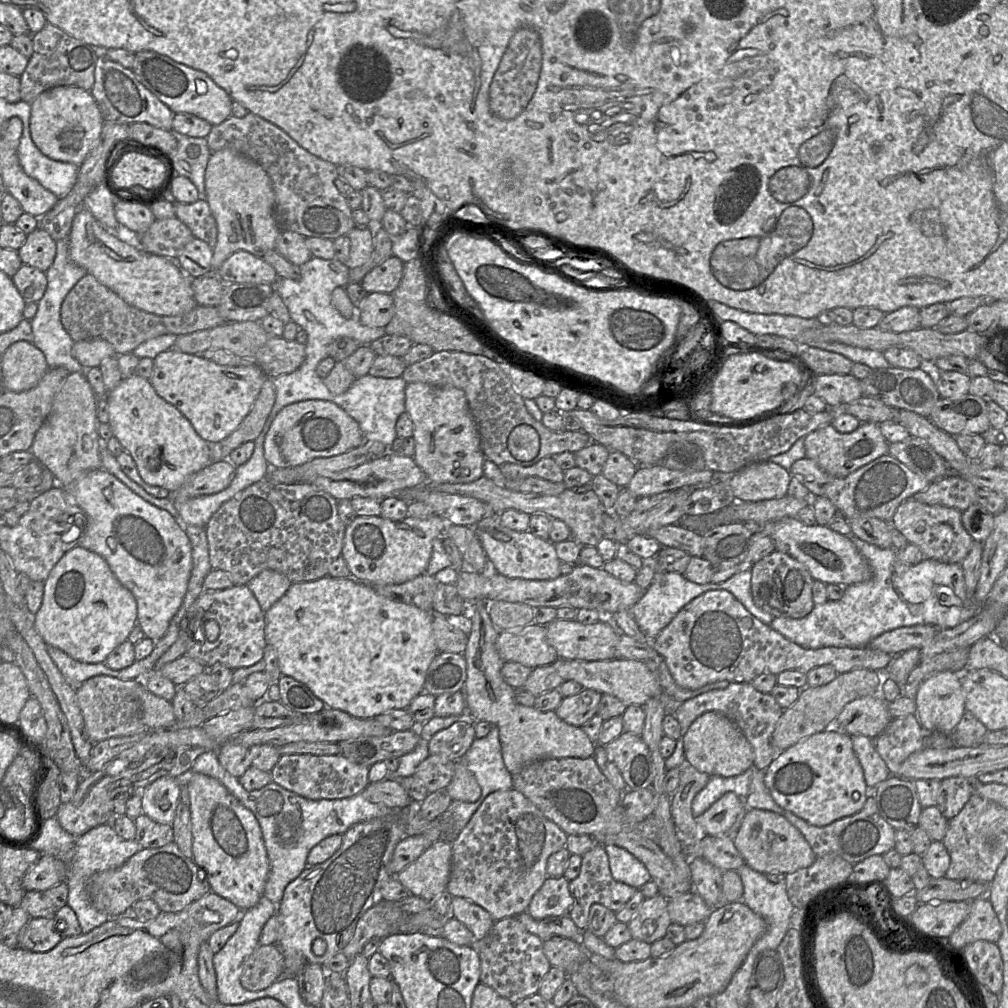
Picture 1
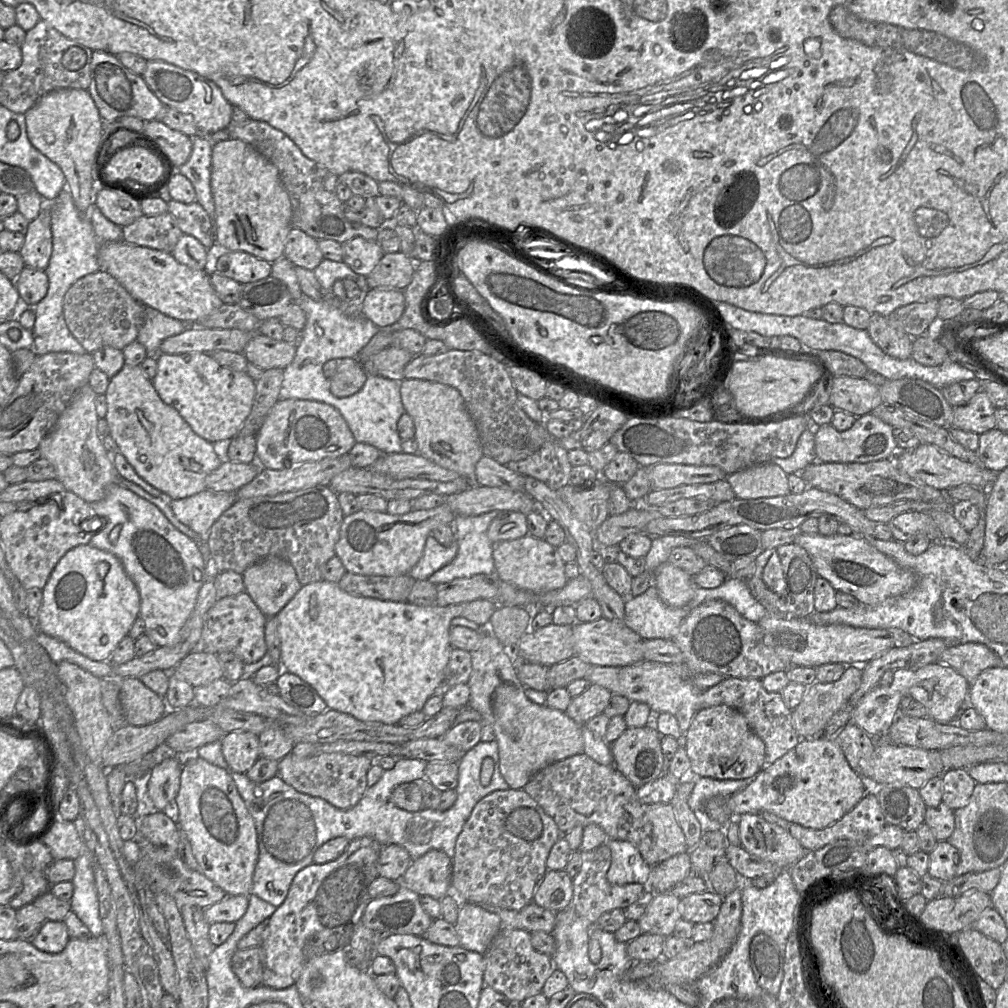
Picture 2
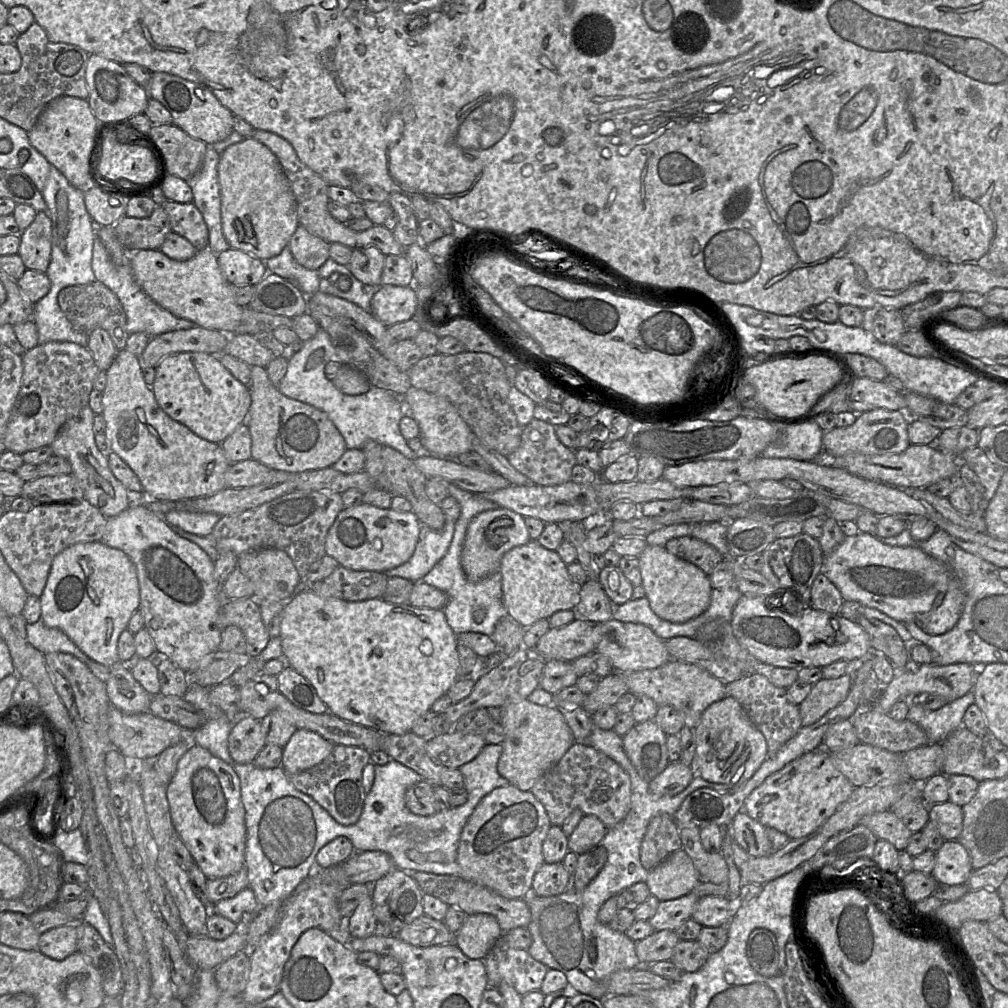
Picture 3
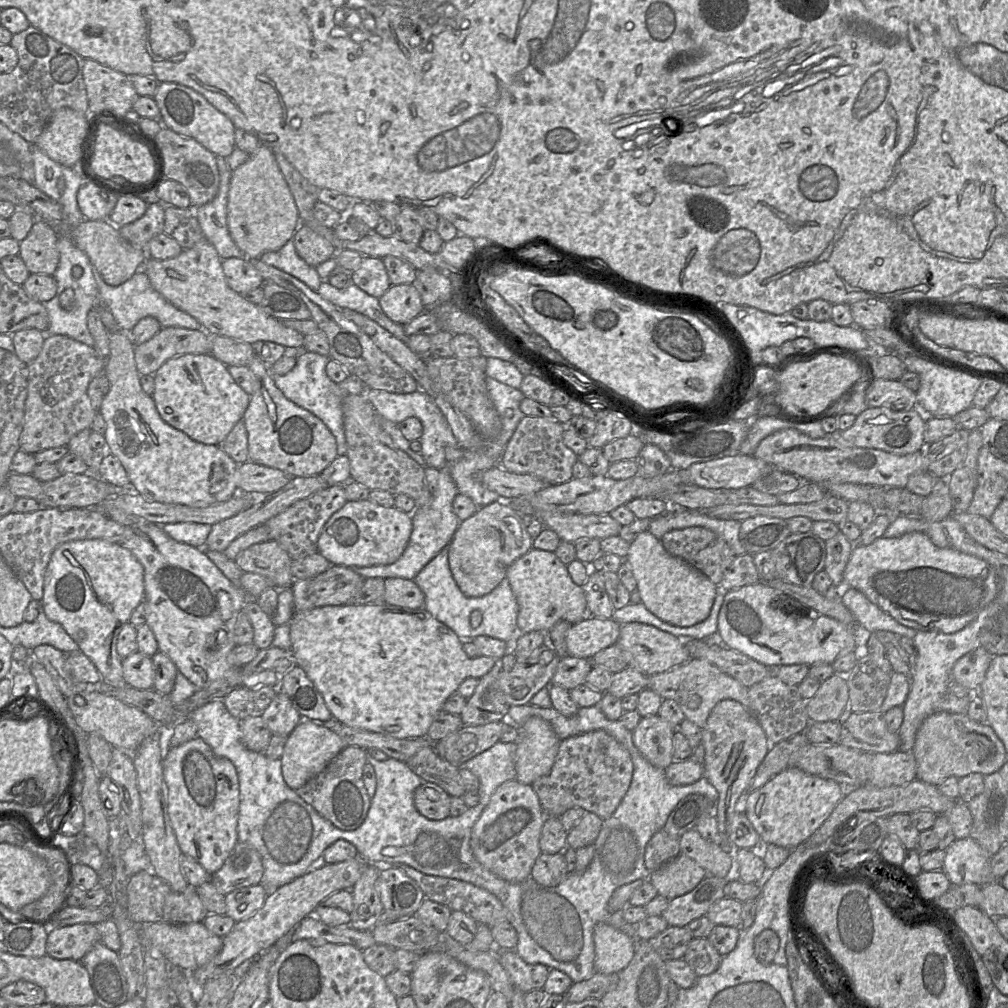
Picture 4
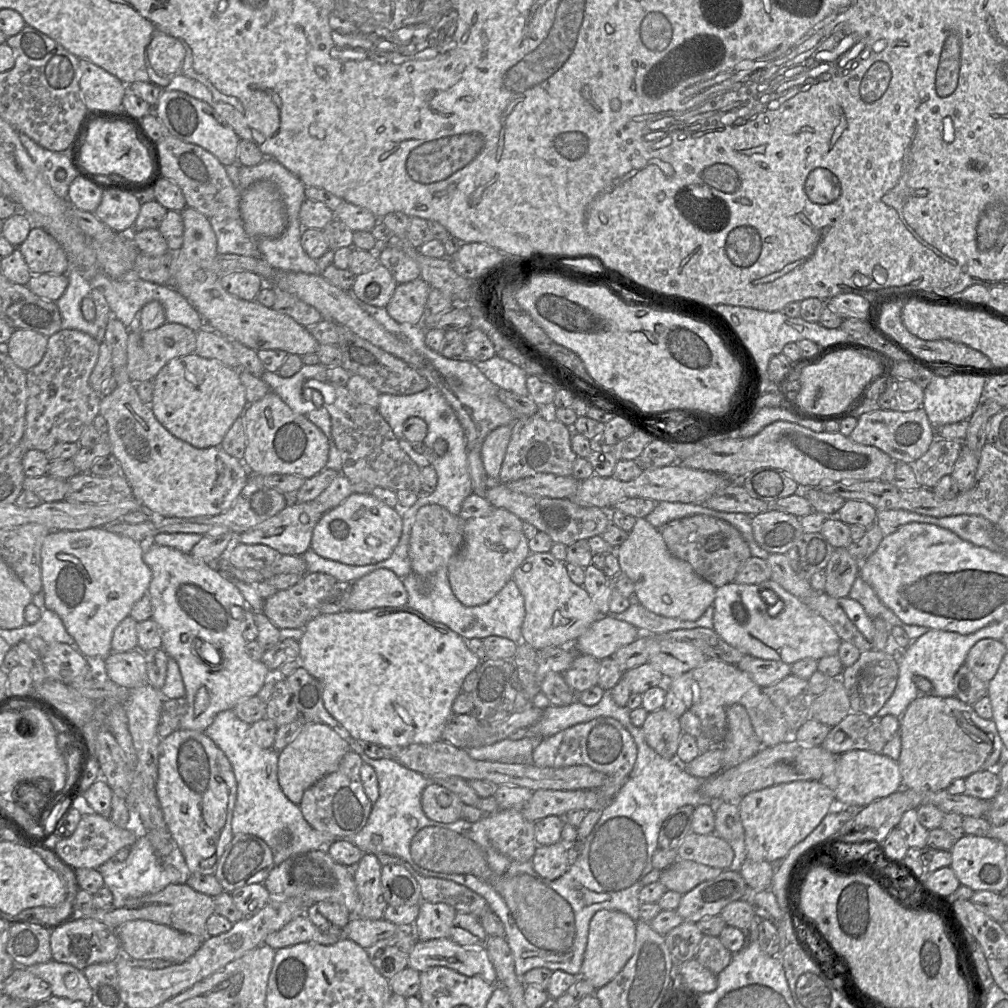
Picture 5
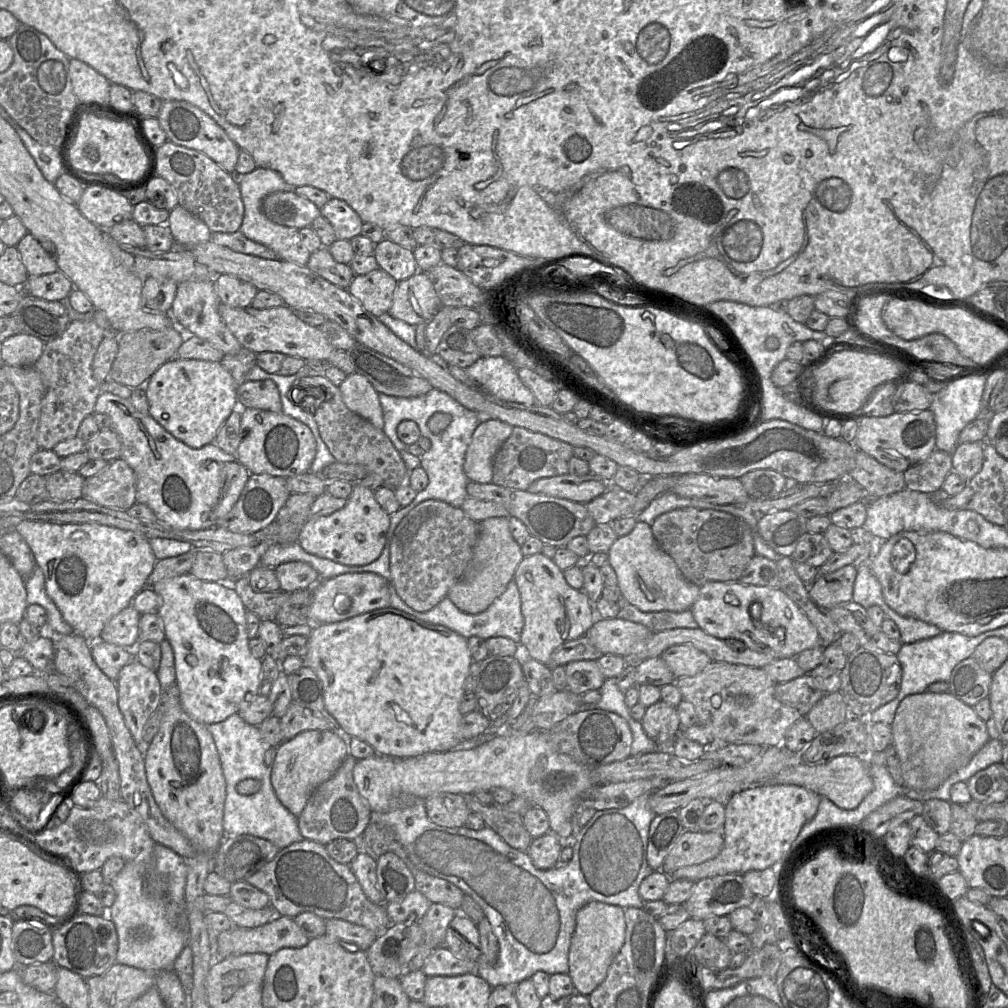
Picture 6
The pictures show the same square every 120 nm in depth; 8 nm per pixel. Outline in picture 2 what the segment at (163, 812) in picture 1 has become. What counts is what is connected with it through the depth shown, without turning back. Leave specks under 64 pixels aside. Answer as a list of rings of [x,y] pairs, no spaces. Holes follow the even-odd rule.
[[[184,756],[165,759],[151,770],[148,794],[156,811],[169,810],[179,792]]]

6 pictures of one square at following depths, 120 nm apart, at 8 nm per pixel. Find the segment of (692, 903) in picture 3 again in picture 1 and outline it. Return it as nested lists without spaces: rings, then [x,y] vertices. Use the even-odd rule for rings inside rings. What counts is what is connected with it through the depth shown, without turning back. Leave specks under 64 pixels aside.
[[[660,894],[643,901],[628,923],[633,939],[652,944],[665,937],[667,928],[672,923],[667,903],[668,900]]]

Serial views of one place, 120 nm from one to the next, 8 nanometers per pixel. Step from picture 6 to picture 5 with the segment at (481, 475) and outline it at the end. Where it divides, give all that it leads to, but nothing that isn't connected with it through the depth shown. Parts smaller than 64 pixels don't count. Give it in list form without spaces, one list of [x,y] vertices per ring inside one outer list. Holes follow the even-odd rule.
[[[503,425],[491,431],[485,438],[481,458],[487,475],[498,480],[503,459],[512,435],[512,425]]]

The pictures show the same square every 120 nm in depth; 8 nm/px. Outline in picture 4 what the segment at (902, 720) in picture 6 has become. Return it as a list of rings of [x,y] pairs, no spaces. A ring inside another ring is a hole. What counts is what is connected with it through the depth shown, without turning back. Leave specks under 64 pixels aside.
[[[938,712],[928,716],[917,730],[912,752],[917,763],[917,779],[935,786],[950,776],[989,775],[1007,761],[1005,746],[993,728],[988,723],[974,721],[966,712]]]

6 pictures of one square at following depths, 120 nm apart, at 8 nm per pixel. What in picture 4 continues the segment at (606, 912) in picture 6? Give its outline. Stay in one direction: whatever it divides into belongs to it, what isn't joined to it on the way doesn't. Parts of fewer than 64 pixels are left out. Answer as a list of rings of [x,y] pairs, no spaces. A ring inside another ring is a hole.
[[[597,923],[593,931],[596,973],[618,973],[632,960],[636,939],[606,923]]]

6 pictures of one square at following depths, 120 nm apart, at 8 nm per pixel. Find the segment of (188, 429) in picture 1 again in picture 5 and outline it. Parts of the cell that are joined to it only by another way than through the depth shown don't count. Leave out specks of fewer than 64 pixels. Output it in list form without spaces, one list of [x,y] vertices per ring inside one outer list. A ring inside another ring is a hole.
[[[111,317],[108,321],[104,342],[112,356],[113,377],[117,387],[108,396],[101,398],[99,414],[108,424],[106,440],[111,454],[121,466],[121,473],[132,488],[133,497],[152,516],[194,518],[215,516],[227,511],[234,504],[251,473],[241,460],[227,454],[220,446],[198,449],[173,436],[155,417],[150,405],[141,401],[136,384],[127,373],[127,340],[129,329],[121,321]]]

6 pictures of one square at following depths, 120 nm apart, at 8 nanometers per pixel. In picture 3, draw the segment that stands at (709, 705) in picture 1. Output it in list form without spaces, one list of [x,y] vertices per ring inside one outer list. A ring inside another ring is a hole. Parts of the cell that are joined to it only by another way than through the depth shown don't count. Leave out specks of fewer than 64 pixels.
[[[764,671],[744,675],[725,684],[727,696],[735,698],[767,742],[767,757],[776,752],[796,735],[802,727],[798,705],[788,698],[787,689],[773,685]]]

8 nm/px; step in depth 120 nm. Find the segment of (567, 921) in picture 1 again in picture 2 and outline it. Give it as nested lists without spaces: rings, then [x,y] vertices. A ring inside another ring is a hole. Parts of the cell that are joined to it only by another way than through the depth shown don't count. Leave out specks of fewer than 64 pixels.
[[[530,902],[520,910],[507,910],[496,906],[482,907],[498,914],[502,926],[506,928],[521,929],[528,932],[543,931],[551,934],[556,924],[556,913],[544,909],[534,902]]]

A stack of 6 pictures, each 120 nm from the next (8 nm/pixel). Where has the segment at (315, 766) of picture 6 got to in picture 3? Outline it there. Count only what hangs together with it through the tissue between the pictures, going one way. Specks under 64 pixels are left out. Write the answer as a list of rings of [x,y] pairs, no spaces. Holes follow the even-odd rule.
[[[296,729],[283,747],[281,767],[288,775],[297,774],[324,760],[334,746],[316,732]]]

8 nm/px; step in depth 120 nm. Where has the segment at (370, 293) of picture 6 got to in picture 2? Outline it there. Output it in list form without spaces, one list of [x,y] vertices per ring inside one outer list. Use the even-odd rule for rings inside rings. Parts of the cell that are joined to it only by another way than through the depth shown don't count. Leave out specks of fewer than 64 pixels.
[[[356,237],[342,243],[343,262],[355,273],[367,277],[378,265],[384,252],[377,241]]]

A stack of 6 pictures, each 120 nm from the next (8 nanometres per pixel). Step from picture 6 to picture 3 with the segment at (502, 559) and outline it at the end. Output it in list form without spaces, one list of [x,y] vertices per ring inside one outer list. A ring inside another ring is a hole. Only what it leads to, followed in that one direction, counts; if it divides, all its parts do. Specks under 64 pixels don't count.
[[[502,507],[479,513],[468,526],[461,555],[461,566],[467,579],[477,582],[500,570],[505,553],[530,540],[524,517],[519,513]]]

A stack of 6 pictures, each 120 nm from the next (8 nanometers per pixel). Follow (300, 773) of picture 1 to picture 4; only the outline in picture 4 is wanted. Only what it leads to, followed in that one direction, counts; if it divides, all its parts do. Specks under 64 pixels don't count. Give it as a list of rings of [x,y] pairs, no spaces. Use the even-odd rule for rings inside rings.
[[[346,746],[325,767],[323,771],[308,780],[295,792],[322,817],[335,827],[351,831],[364,821],[371,798],[365,789],[362,773],[367,762],[367,750],[358,746]]]

